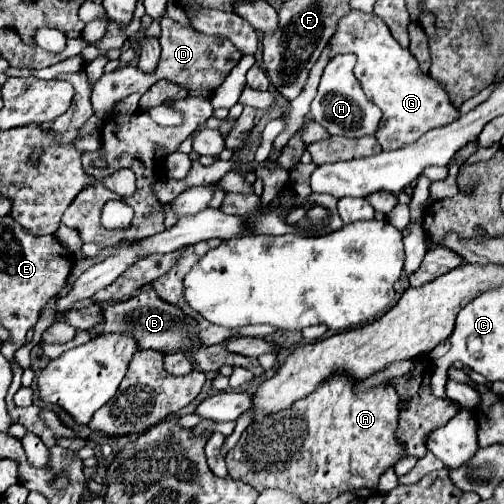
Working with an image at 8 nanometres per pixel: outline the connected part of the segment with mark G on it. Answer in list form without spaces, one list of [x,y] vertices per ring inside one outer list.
[[[349,11],[349,15],[341,17],[341,23],[337,23],[337,31],[329,41],[329,49],[329,59],[341,53],[353,53],[357,57],[353,73],[367,99],[383,111],[383,119],[375,135],[383,151],[401,149],[403,145],[417,141],[429,129],[449,125],[459,117],[457,109],[449,103],[445,89],[429,75],[419,71],[417,59],[393,39],[385,21],[377,15]]]

